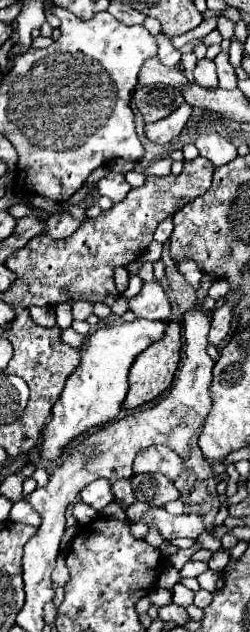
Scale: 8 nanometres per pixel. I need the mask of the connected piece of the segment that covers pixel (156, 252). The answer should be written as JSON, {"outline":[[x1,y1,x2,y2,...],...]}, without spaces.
{"outline":[[152,241,150,245,148,245,148,249,142,253,142,261,158,261,160,259,160,255,162,255,162,243,160,241]]}

